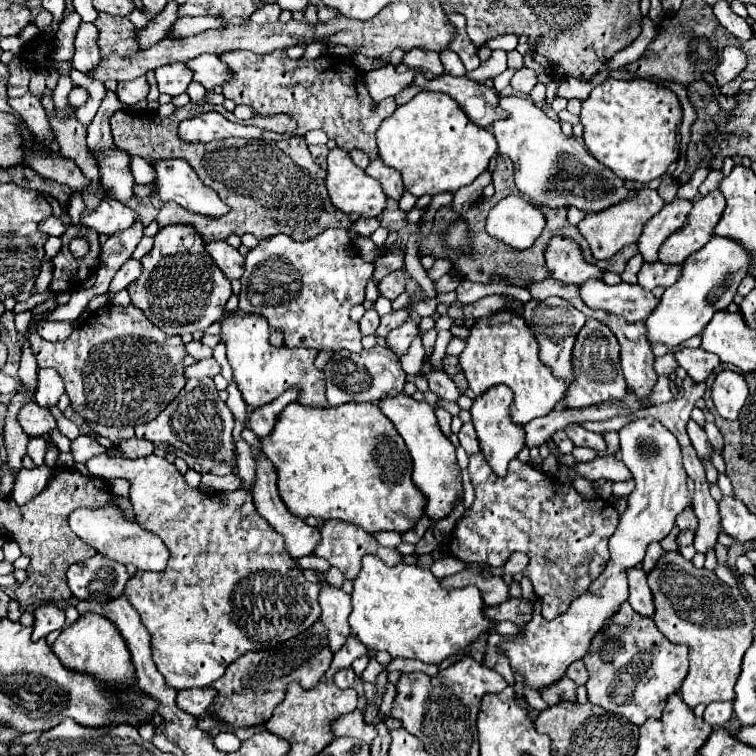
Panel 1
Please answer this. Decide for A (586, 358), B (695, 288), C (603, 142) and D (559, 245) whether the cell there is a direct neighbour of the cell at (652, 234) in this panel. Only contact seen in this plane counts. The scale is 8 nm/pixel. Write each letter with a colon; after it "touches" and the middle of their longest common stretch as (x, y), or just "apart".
A: apart
B: apart
C: apart
D: apart

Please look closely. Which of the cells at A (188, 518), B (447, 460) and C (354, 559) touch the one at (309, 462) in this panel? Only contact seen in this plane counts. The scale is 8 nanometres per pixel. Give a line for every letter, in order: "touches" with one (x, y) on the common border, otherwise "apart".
A: apart
B: touches (408, 452)
C: touches (351, 523)

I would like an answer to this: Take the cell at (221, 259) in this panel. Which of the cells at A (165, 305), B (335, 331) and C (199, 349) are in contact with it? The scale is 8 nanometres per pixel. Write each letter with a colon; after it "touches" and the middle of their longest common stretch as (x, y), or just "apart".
A: touches (215, 263)
B: touches (244, 268)
C: apart

